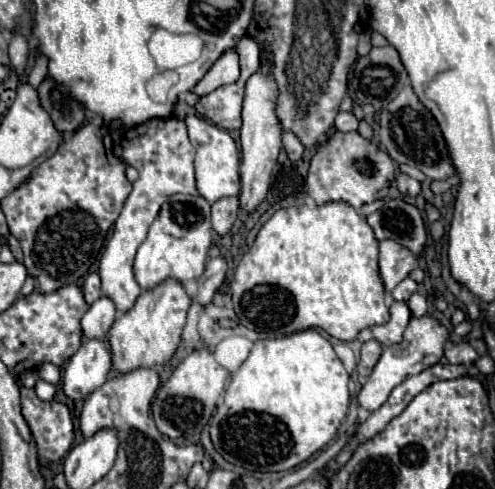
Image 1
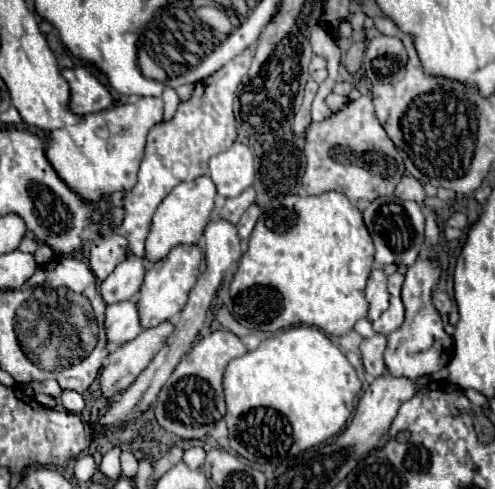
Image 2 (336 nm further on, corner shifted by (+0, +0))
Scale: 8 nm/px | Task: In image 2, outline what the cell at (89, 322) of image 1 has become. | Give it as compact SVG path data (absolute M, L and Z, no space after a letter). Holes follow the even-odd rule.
M128 256L118 268L100 284L100 296L106 304L118 304L132 300L144 280L144 266L142 260L134 260Z

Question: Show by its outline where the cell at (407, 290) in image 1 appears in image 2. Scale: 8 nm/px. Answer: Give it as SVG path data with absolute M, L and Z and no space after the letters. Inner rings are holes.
M400 272L392 274L392 276L388 278L388 292L390 292L392 296L400 296L402 284L404 284L404 274L400 274Z

